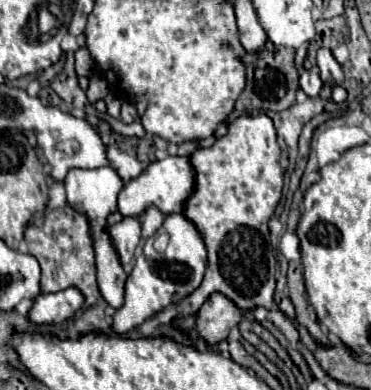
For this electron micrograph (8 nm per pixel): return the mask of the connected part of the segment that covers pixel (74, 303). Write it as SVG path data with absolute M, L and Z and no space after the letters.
M69 287L51 295L39 295L29 311L33 323L53 323L59 325L71 319L85 303L83 293L77 287Z

